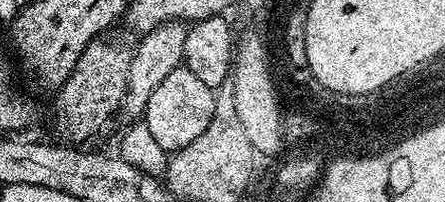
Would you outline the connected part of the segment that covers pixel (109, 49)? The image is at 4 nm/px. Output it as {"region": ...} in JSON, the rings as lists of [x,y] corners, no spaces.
{"region":[[[96,37],[81,53],[73,73],[57,88],[55,131],[63,141],[87,139],[115,110],[124,106],[132,48],[108,37]]]}

